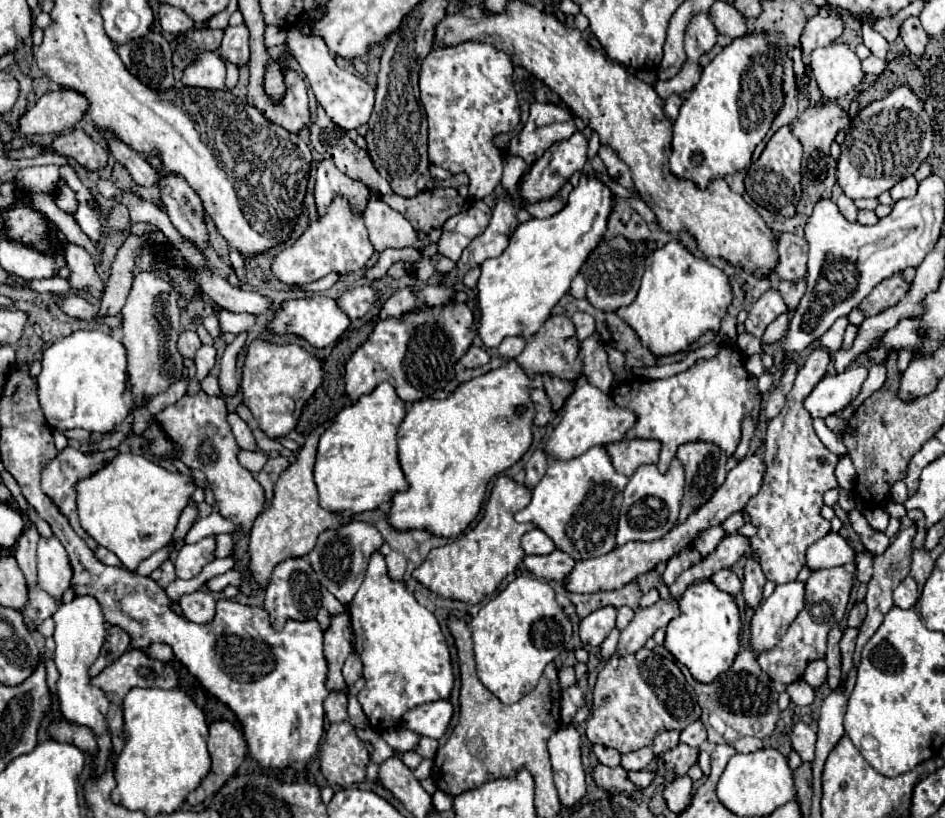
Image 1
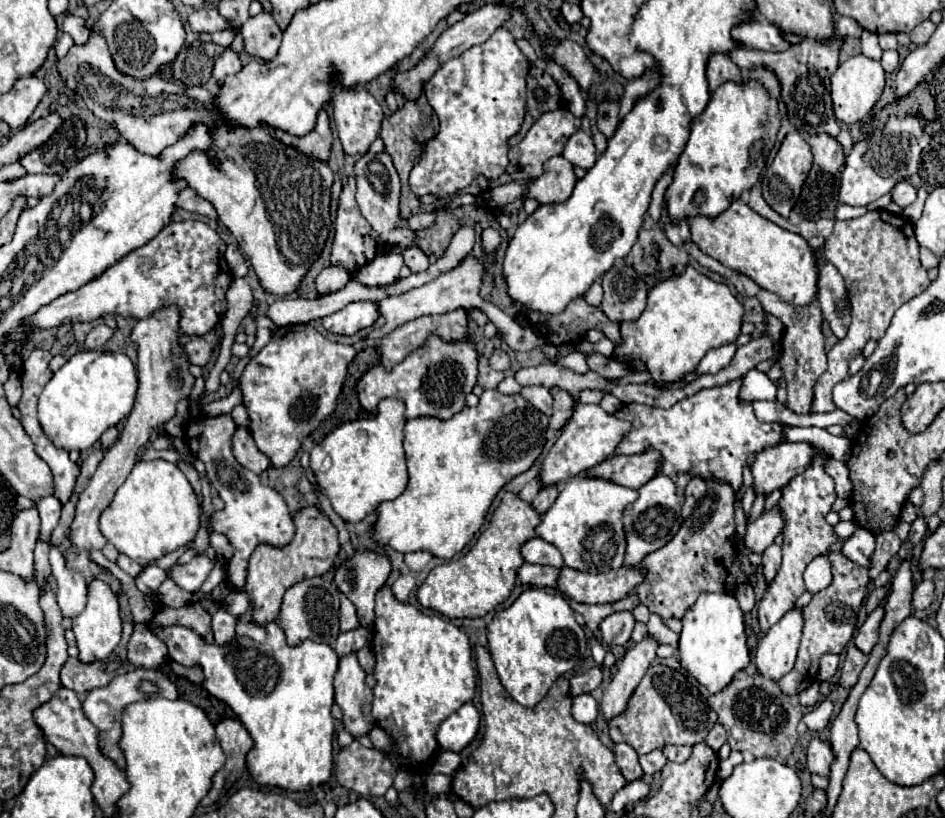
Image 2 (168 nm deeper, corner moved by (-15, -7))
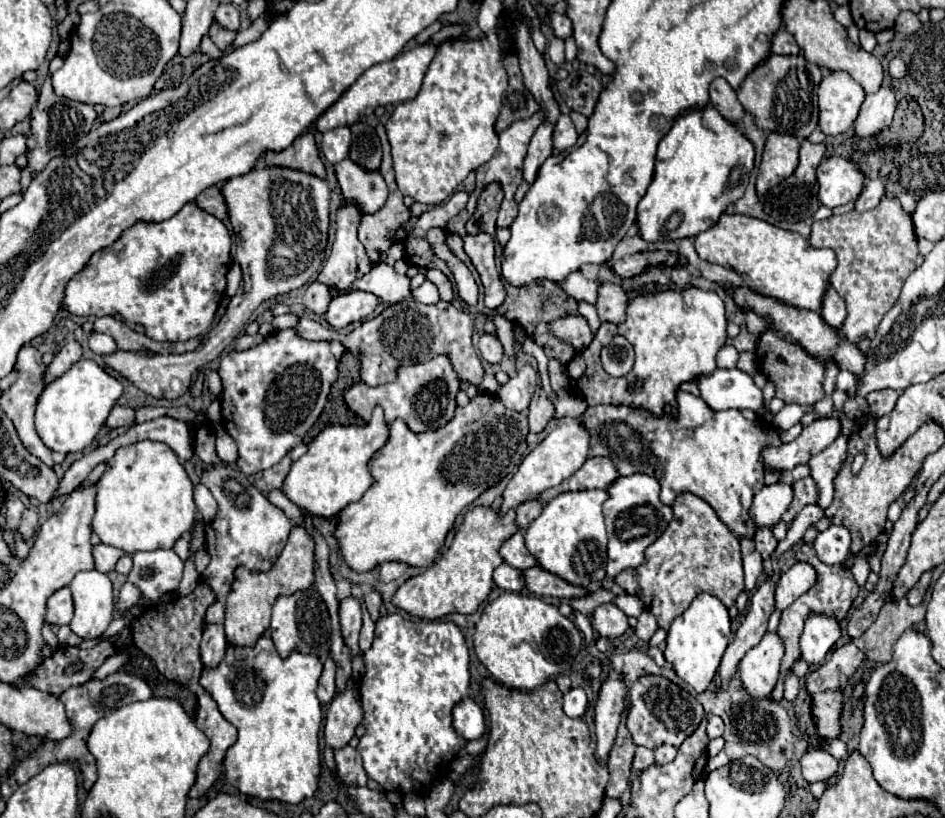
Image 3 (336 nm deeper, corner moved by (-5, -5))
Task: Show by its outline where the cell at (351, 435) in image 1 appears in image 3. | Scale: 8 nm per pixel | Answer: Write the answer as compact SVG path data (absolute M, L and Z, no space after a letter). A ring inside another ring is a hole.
M376 407L374 413L372 413L372 419L358 427L358 425L328 425L310 445L308 445L308 451L306 455L302 455L298 461L292 463L292 469L288 473L288 477L284 479L284 485L282 485L282 493L294 501L298 507L314 513L314 515L320 515L320 517L336 517L340 515L340 511L344 507L348 507L350 503L358 501L372 485L374 485L374 477L370 475L370 459L374 457L376 451L380 451L386 443L388 443L388 437L390 437L390 429L388 429L388 423L384 421L384 411L382 407Z

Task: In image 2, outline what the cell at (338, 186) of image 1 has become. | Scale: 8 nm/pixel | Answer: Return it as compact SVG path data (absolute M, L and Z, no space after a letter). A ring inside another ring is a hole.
M350 177L340 195L332 249L332 265L342 265L350 275L354 275L354 271L368 265L376 257L376 245L372 245L370 237L372 227L362 217L354 195L356 183Z

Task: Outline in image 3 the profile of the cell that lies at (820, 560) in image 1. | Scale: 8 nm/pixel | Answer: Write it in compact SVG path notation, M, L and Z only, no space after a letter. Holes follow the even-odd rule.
M796 563L782 573L776 587L776 609L790 607L800 595L804 595L816 583L816 571L810 563Z

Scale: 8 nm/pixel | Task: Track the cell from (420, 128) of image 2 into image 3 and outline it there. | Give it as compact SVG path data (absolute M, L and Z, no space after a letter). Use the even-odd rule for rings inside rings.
M382 123L376 125L376 135L382 143L382 167L380 173L388 183L390 195L384 207L372 215L364 215L362 223L358 227L358 239L368 251L368 257L372 263L378 261L380 253L386 251L394 243L394 231L412 217L408 207L402 201L402 195L394 181L394 169L392 169L392 157L390 157L390 143L386 139L386 131L382 131Z

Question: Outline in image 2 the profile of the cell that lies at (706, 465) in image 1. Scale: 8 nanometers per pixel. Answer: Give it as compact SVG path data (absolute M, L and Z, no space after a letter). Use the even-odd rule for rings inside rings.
M694 477L686 485L682 519L680 531L672 541L640 561L638 569L644 569L644 581L632 589L632 593L640 597L640 603L662 619L682 619L702 591L734 595L734 589L748 581L742 567L736 563L736 547L732 543L734 493L730 485Z

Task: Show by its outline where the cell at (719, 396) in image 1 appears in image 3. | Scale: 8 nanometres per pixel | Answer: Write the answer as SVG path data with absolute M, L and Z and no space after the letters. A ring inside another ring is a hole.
M678 391L678 417L672 413L670 407L664 409L662 417L654 417L652 413L636 407L614 407L614 405L598 405L588 407L584 413L584 425L590 429L590 457L610 457L618 471L622 475L634 475L634 473L646 473L660 481L662 493L660 501L666 505L672 505L676 495L690 491L704 499L712 509L718 513L718 517L728 525L728 529L736 535L748 535L754 537L754 527L748 521L748 509L752 505L752 497L756 491L764 487L764 467L760 463L760 451L766 445L780 445L776 443L772 433L772 425L756 423L744 419L738 409L728 411L714 411L710 409L702 397L696 397L692 393Z

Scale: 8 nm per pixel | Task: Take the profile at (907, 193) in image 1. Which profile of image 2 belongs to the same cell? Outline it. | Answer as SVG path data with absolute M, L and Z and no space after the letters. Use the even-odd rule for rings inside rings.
M900 181L900 183L894 185L894 189L890 191L890 195L892 195L892 201L904 209L904 207L908 207L910 203L914 203L914 199L916 199L916 189L914 189L908 181Z

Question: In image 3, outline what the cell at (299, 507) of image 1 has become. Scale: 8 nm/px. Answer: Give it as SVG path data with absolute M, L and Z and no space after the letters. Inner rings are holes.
M294 525L288 543L284 545L280 557L270 571L246 571L246 567L238 567L234 571L234 583L226 599L224 621L228 643L254 645L256 639L270 627L272 603L276 601L276 597L290 595L294 591L304 591L314 583L314 549L314 537L302 525Z

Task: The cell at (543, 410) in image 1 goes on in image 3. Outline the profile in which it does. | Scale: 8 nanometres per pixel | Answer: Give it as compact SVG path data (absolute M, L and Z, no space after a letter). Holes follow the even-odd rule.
M522 367L514 379L510 379L506 385L500 387L496 397L514 411L526 411L530 405L530 395L536 391L536 379L538 373L532 367Z

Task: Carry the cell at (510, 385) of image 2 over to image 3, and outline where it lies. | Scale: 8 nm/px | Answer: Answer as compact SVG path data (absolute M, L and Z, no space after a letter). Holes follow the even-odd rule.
M486 373L484 379L482 379L482 383L478 385L478 391L480 393L488 393L488 395L496 395L498 387L500 387L500 383L496 381L496 377L492 373Z

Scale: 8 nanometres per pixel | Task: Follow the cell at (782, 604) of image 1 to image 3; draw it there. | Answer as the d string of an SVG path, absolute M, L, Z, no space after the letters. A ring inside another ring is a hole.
M766 633L762 641L752 647L740 661L740 677L746 691L756 697L768 697L776 685L780 661L784 657L784 643L778 633Z

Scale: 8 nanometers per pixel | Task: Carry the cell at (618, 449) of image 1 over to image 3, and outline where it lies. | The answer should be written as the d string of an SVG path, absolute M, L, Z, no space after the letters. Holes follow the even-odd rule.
M592 457L588 459L572 477L562 481L560 485L546 489L540 499L542 503L548 503L554 495L560 495L562 491L582 491L582 489L608 489L616 479L620 477L614 463L606 457Z

